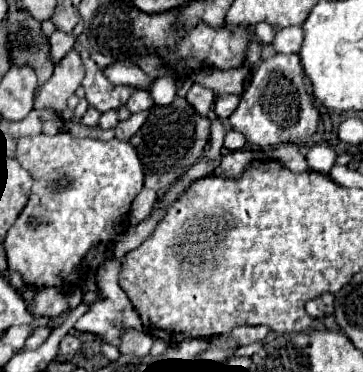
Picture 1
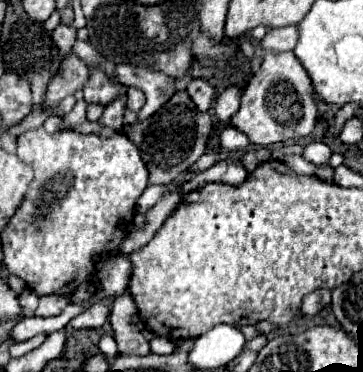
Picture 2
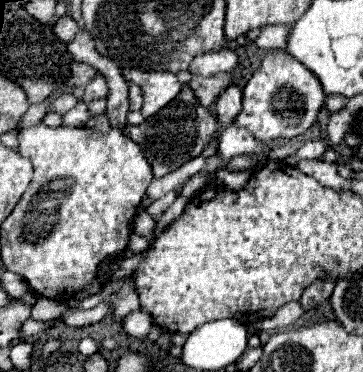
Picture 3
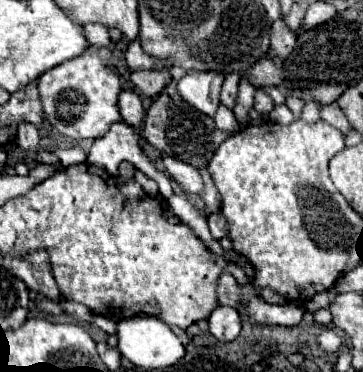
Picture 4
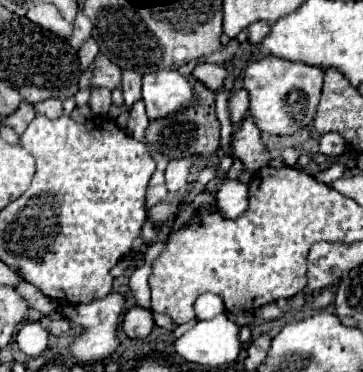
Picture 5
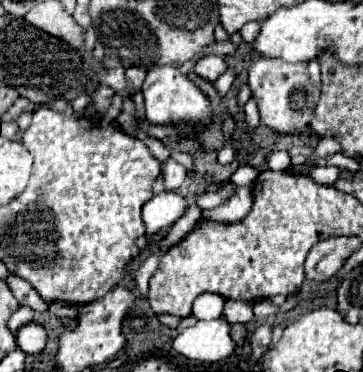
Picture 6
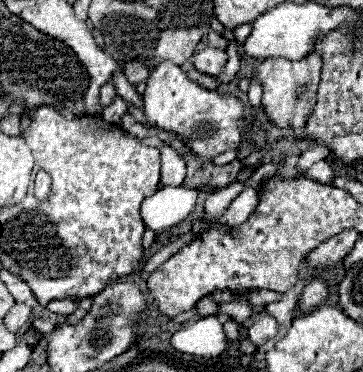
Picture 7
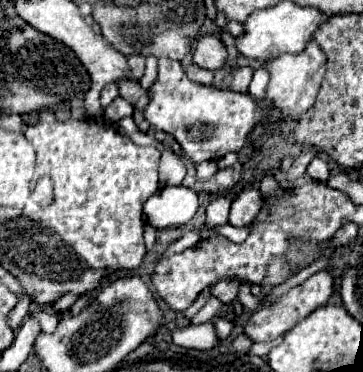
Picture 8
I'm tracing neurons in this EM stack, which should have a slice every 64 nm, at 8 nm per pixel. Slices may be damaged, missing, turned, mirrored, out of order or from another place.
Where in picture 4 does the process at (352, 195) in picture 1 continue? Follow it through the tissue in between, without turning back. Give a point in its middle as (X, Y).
(113, 257)

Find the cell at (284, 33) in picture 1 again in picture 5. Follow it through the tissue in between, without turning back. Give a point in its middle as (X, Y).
(258, 31)

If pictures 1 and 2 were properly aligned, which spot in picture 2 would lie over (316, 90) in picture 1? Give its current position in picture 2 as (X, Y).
(316, 90)

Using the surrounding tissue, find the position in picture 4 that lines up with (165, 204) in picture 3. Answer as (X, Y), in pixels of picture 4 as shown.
(197, 204)

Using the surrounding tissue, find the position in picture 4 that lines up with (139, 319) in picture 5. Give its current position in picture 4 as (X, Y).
(223, 319)

